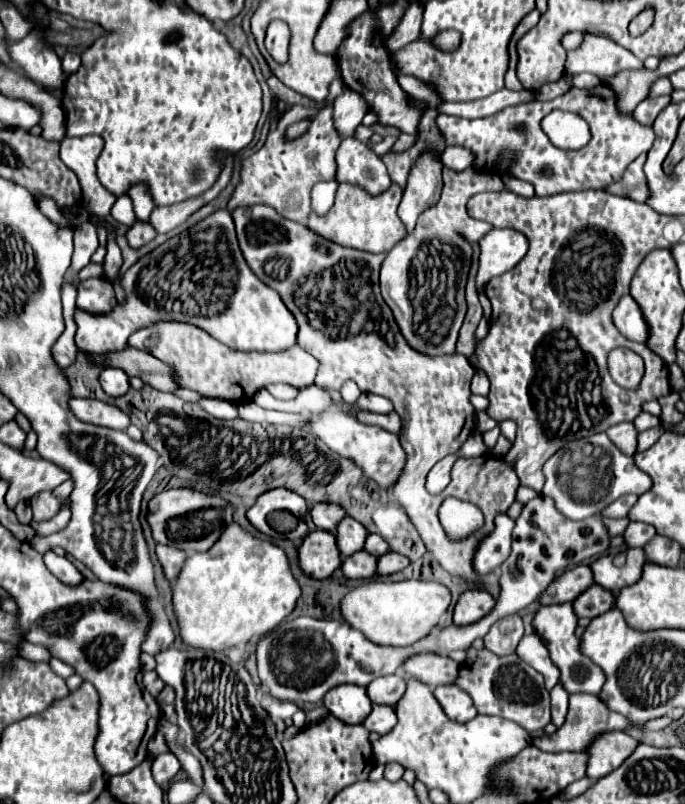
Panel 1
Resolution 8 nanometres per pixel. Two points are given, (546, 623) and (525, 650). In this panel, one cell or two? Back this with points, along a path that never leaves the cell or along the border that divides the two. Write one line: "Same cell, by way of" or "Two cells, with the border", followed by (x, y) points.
Two cells, with the border (533, 633), (538, 635), (546, 644), (551, 660), (560, 670), (561, 677), (559, 682)

